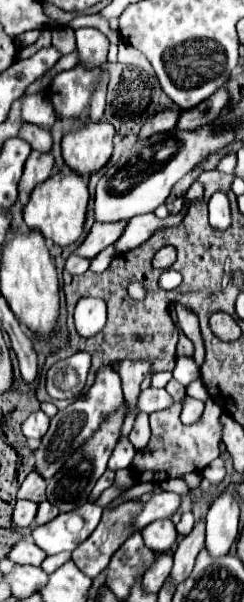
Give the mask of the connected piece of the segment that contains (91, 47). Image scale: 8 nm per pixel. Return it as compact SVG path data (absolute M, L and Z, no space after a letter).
M94 27L76 29L76 51L80 67L84 69L102 67L107 62L108 39Z

